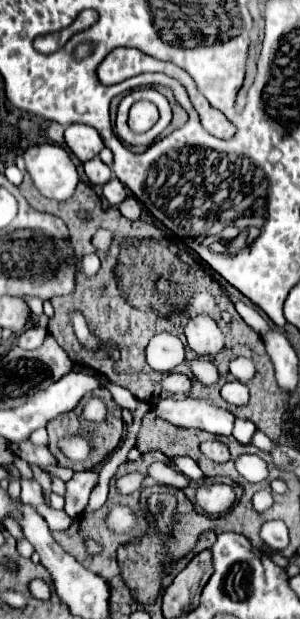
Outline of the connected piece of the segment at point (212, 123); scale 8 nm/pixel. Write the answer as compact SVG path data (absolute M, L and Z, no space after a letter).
M166 64L166 70L170 72L170 76L174 76L176 80L180 80L184 84L184 88L188 90L190 102L194 104L194 108L196 108L196 112L200 116L200 124L204 126L206 132L210 132L212 136L222 138L222 140L228 140L228 138L232 138L236 134L236 126L226 116L222 116L220 110L216 110L216 108L212 108L208 104L208 100L196 90L194 80L184 70L180 70L174 64Z

